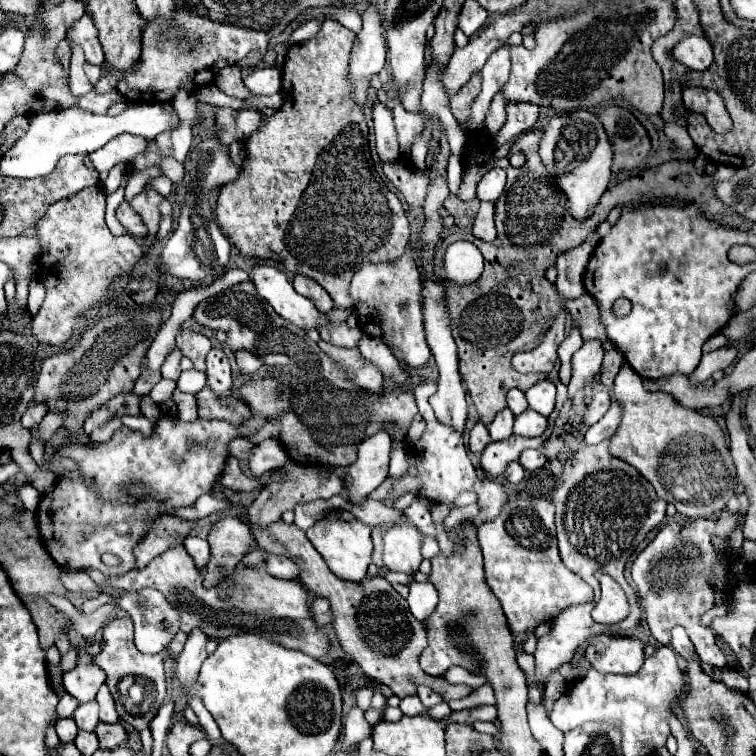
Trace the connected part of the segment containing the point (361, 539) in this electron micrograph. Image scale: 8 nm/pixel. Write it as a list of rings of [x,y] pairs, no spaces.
[[[333,510],[325,518],[317,520],[305,534],[311,540],[311,544],[315,544],[315,550],[323,556],[323,560],[327,562],[329,570],[335,576],[351,582],[359,582],[365,578],[367,568],[371,564],[371,554],[373,554],[371,528],[359,522],[355,516],[351,516],[351,512]]]

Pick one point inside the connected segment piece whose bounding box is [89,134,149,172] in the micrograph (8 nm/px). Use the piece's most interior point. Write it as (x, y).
(123, 148)

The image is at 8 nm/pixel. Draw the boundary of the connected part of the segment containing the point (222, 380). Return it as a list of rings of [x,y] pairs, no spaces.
[[[215,346],[206,356],[207,386],[211,388],[217,398],[231,396],[233,392],[233,378],[231,378],[231,368],[225,352]]]

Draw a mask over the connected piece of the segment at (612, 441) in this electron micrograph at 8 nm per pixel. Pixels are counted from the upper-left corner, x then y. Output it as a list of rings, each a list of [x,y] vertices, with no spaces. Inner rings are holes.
[[[623,366],[615,378],[615,384],[611,388],[611,396],[619,402],[623,414],[621,414],[621,424],[617,432],[609,438],[609,450],[615,458],[629,462],[639,470],[639,474],[649,480],[661,500],[667,504],[673,504],[679,514],[683,514],[689,520],[695,520],[699,516],[711,518],[719,514],[731,494],[737,488],[737,478],[735,478],[735,466],[725,442],[725,434],[719,428],[719,424],[701,412],[693,412],[691,408],[679,406],[669,394],[665,392],[645,392],[643,380],[639,374],[633,372],[633,368]]]

